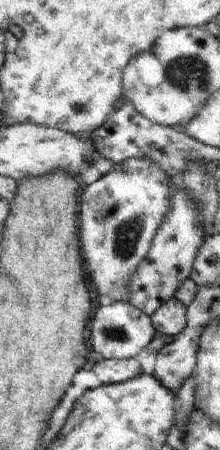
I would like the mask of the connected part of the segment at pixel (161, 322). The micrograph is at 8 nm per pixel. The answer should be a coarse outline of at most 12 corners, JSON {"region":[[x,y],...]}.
{"region":[[172,296],[151,315],[155,332],[177,337],[187,307]]}

